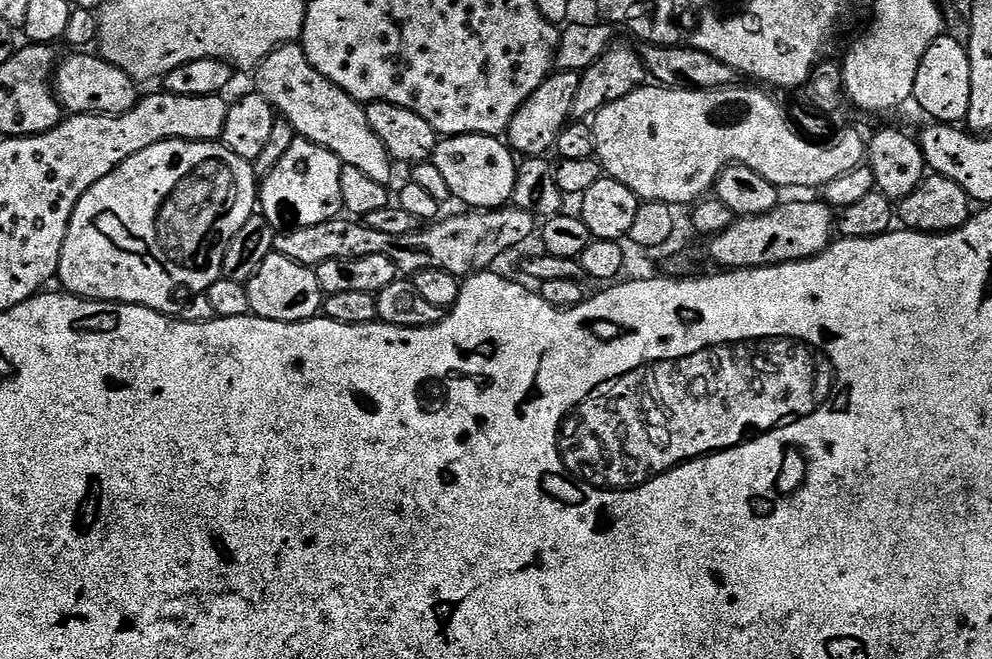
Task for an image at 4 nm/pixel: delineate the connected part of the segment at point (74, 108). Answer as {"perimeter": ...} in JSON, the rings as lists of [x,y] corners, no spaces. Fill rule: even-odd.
{"perimeter":[[[72,54],[68,61],[61,63],[54,72],[56,99],[68,114],[86,116],[121,116],[134,110],[140,103],[141,93],[136,93],[137,81],[118,66],[105,60],[99,54]],[[64,64],[64,65],[63,65]]]}

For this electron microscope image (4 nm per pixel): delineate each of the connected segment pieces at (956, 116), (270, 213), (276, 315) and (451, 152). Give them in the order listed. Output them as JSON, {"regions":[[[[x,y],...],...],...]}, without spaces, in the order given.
{"regions":[[[[941,34],[930,50],[922,54],[918,78],[914,78],[912,100],[929,116],[929,121],[956,126],[967,121],[970,110],[970,58],[967,47],[948,35]]],[[[297,138],[267,173],[268,177],[263,177],[258,188],[259,211],[277,230],[318,226],[337,219],[344,206],[341,167],[340,159],[330,150]]],[[[273,250],[249,278],[246,287],[250,294],[251,315],[274,322],[302,322],[315,320],[321,315],[325,295],[318,286],[315,271],[286,258],[281,252]]],[[[449,136],[437,143],[436,152],[430,162],[438,166],[438,171],[442,173],[446,186],[450,186],[453,197],[468,204],[464,206],[469,209],[502,208],[512,199],[518,160],[503,139],[495,136]]]]}

